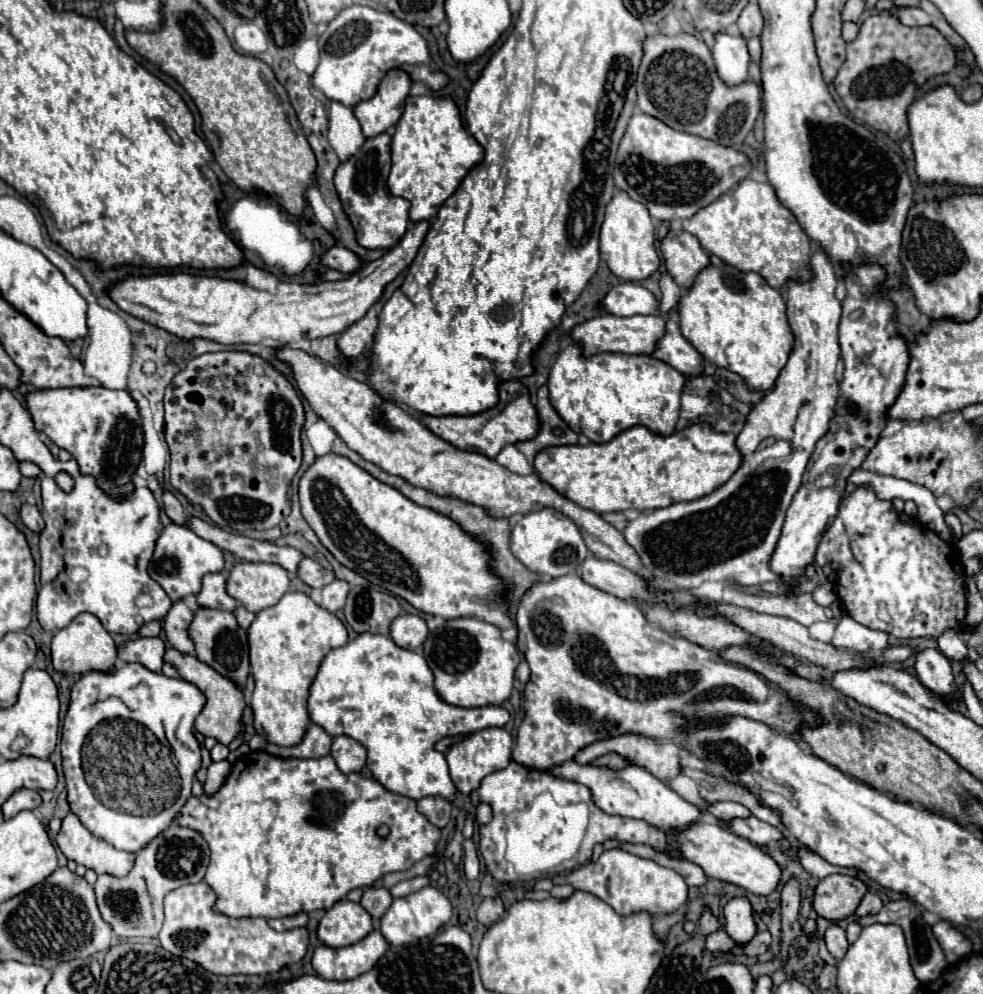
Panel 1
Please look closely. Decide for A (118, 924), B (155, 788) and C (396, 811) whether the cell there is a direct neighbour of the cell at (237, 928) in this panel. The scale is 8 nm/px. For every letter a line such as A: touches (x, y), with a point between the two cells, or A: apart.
A: touches (164, 898)
B: apart
C: touches (226, 914)

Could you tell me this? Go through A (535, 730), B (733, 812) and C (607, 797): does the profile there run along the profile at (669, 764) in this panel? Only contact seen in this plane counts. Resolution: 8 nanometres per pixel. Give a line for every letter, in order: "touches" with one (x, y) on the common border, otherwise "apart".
A: touches (615, 737)
B: apart
C: touches (646, 770)

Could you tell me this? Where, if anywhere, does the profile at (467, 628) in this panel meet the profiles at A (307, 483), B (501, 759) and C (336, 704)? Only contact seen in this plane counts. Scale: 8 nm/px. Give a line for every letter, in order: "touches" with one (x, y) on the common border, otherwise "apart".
A: touches (477, 618)
B: apart
C: touches (441, 697)

